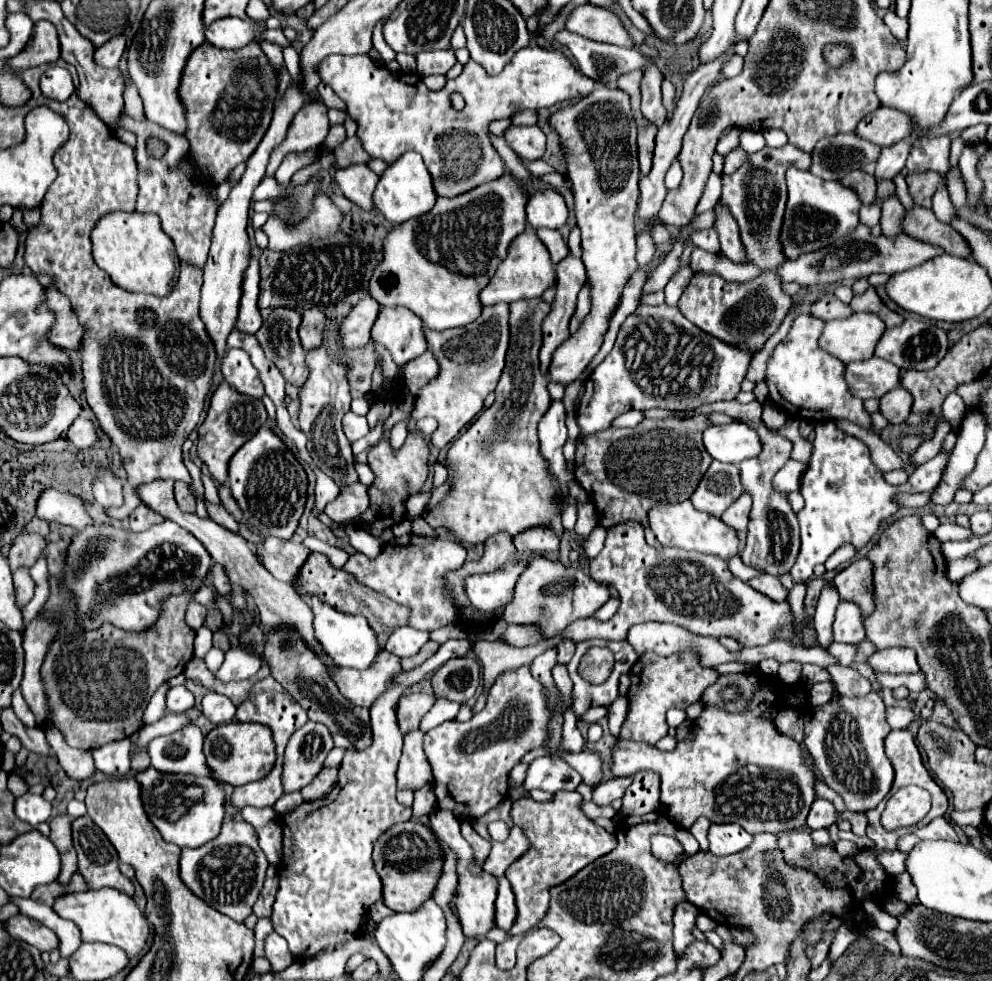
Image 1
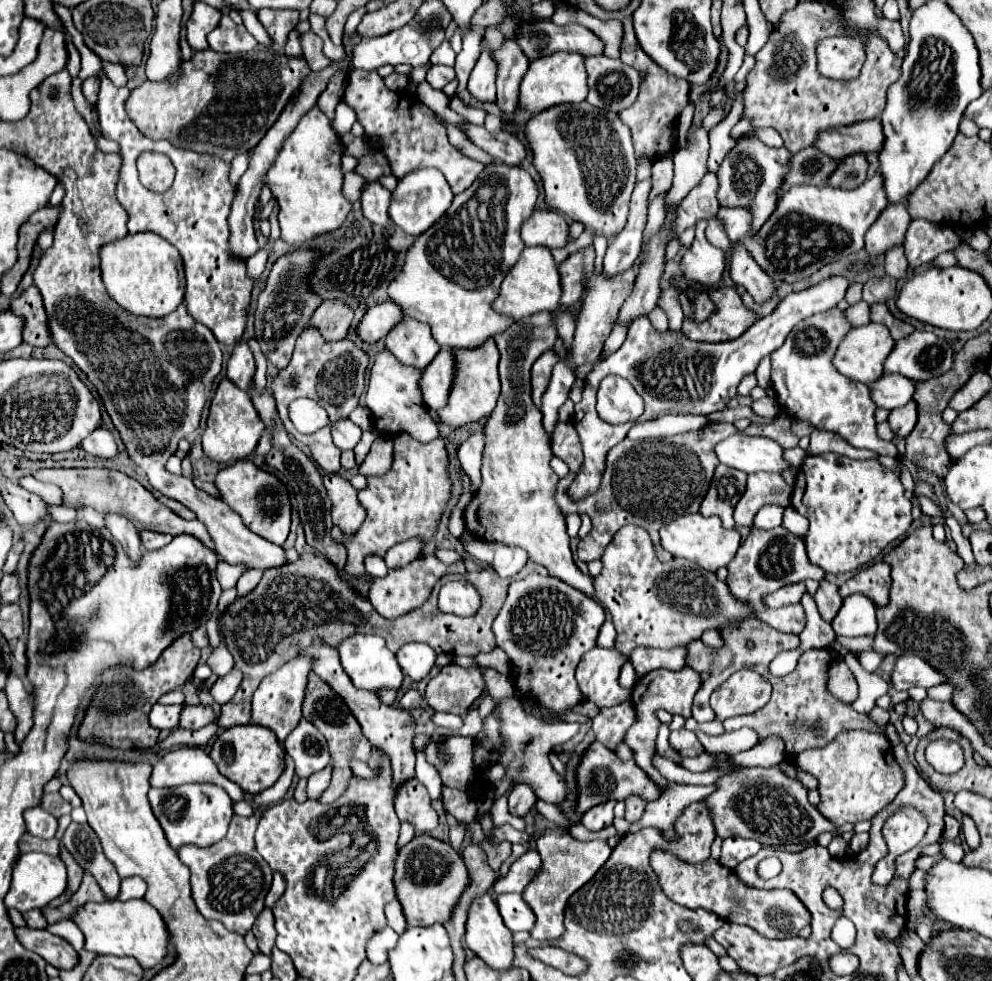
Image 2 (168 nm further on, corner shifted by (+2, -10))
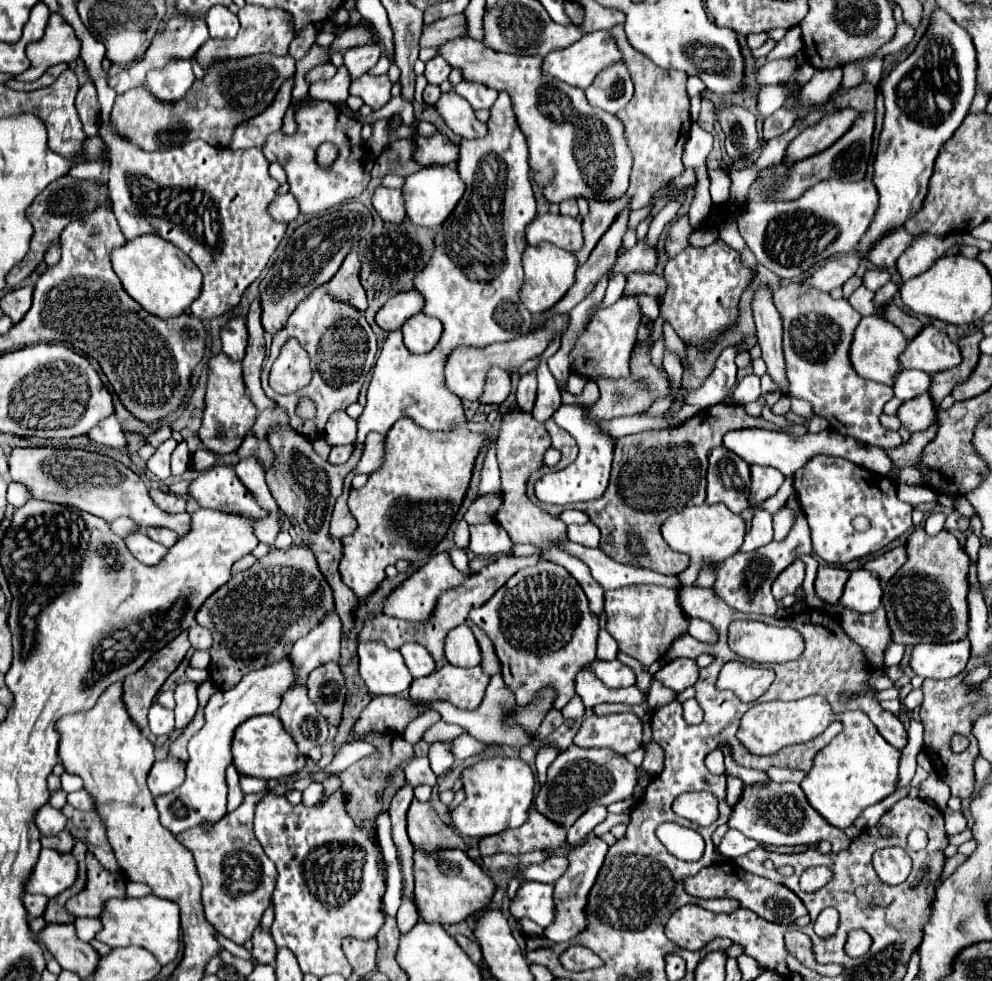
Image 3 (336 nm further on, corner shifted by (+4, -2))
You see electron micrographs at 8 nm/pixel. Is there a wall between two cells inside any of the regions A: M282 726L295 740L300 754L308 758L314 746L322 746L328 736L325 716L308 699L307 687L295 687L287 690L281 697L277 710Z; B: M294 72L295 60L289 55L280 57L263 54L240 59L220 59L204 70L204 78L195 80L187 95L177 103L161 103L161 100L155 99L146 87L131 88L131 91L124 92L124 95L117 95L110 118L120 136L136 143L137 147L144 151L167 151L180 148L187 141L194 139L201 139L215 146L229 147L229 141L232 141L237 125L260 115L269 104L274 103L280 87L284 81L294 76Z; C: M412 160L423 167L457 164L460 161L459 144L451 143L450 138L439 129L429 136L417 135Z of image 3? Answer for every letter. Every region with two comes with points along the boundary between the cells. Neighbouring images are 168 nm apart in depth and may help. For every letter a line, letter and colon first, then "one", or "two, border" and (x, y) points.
A: one
B: one
C: one

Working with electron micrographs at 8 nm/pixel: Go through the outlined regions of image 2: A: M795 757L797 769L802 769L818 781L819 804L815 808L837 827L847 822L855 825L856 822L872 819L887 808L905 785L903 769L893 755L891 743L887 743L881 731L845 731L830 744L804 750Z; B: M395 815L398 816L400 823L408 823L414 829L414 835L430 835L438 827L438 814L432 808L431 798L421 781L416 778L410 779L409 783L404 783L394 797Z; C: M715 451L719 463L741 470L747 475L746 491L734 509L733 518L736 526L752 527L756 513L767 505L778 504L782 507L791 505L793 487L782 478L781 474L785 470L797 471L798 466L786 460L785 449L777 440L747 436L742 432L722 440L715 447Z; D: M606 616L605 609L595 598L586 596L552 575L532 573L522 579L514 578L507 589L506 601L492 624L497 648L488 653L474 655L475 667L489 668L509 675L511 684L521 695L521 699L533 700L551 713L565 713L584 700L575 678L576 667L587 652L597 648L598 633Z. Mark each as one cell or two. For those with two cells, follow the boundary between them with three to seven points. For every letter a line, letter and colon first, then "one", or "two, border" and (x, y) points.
A: one
B: one
C: two, border (747, 475), (762, 470), (775, 472), (780, 475)
D: two, border (497, 647), (509, 659), (509, 674)

